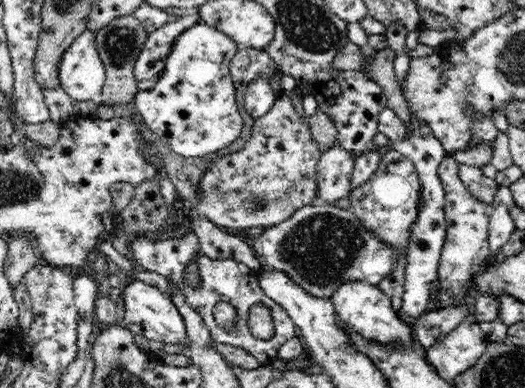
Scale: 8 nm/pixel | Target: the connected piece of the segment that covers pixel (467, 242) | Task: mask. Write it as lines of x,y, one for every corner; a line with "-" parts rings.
449,156
444,157
442,163
438,166
438,175
445,190
445,220
446,220
446,240
442,248
439,260
438,290
437,300
434,300
434,310
453,306
459,303
469,301
468,296
464,294
463,283
466,278
471,278
482,264
490,258
489,247
489,220
493,212
491,204
479,202
468,187
462,183
458,175
458,164

